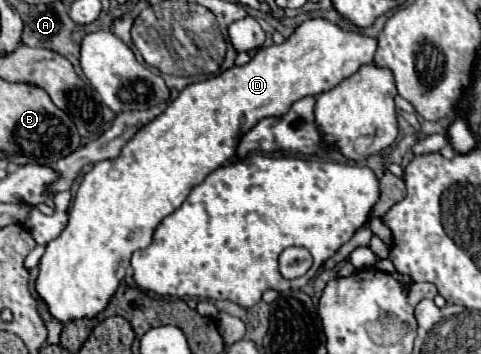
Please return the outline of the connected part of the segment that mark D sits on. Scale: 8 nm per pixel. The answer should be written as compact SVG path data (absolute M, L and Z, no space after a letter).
M314 17L300 23L282 45L260 47L250 63L242 67L234 65L220 75L192 83L180 91L180 95L162 115L142 127L124 145L116 159L98 161L82 179L68 213L68 225L54 241L46 245L38 267L40 273L36 279L36 291L48 305L52 319L58 323L68 323L74 319L94 319L98 313L102 313L122 283L126 269L130 267L132 253L150 245L156 225L184 203L192 187L200 185L214 169L234 159L238 141L260 119L280 117L294 101L306 95L316 97L322 91L330 91L340 81L354 75L360 65L372 63L376 47L378 41L374 37L350 33L324 17Z

